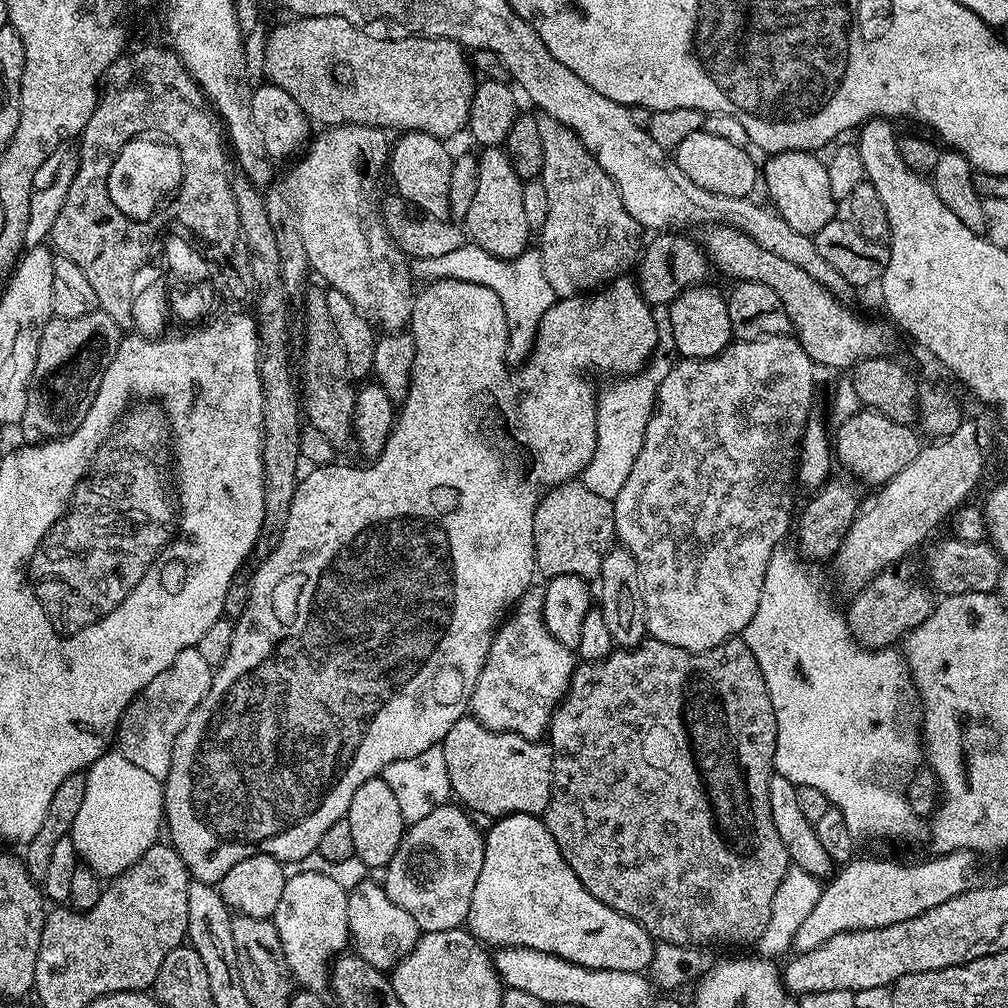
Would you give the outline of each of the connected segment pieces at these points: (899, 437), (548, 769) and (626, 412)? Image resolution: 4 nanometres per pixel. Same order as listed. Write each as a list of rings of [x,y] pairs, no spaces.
[[[861,410],[839,421],[840,429],[834,432],[834,460],[845,468],[849,477],[868,484],[883,486],[894,474],[906,470],[920,453],[921,437],[915,427],[899,424],[873,410]]]
[[[465,718],[450,726],[450,734],[446,734],[442,747],[446,754],[446,770],[450,774],[452,796],[465,809],[473,813],[481,812],[487,818],[514,814],[543,817],[552,793],[552,749],[547,743],[527,740],[513,732],[495,732],[474,718]]]
[[[653,355],[643,372],[617,379],[596,397],[596,448],[584,467],[582,482],[586,490],[594,490],[594,494],[602,494],[607,500],[615,501],[618,490],[630,478],[634,458],[638,458],[638,450],[642,448],[645,428],[656,405],[656,392],[670,367],[670,360],[660,355]]]

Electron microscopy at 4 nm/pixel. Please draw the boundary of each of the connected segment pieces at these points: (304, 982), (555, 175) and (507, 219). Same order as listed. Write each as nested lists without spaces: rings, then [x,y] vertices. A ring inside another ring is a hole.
[[[303,872],[288,877],[286,886],[282,886],[282,902],[270,918],[282,938],[282,950],[286,950],[286,962],[292,971],[292,979],[301,989],[309,992],[323,993],[330,984],[330,965],[337,956],[349,947],[352,931],[350,918],[346,918],[349,889],[338,886],[334,878],[321,872]]]
[[[543,114],[537,115],[536,121],[542,137],[542,179],[548,207],[546,226],[538,229],[542,270],[557,298],[578,296],[607,285],[637,263],[642,229],[622,206],[622,198],[606,170],[598,166],[572,130]]]
[[[488,146],[479,153],[476,162],[476,185],[474,199],[470,202],[470,210],[466,210],[462,224],[466,236],[473,244],[477,244],[486,254],[494,254],[503,260],[529,251],[528,236],[534,229],[526,223],[526,213],[522,203],[522,190],[525,181],[514,170],[507,151],[500,146]]]

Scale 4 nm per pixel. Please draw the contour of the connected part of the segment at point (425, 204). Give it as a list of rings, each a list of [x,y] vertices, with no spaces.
[[[405,132],[397,137],[396,144],[394,140],[386,160],[386,165],[388,164],[389,170],[392,171],[392,184],[397,192],[395,195],[404,202],[413,200],[421,208],[421,213],[447,217],[454,159],[453,153],[448,153],[448,148],[444,145],[447,143],[441,137],[431,136],[425,132]]]

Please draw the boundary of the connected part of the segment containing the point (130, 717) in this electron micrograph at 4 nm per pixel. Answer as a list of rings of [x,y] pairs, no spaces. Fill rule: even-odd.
[[[195,647],[182,650],[182,654],[178,654],[178,658],[174,658],[174,662],[170,662],[170,666],[166,670],[162,670],[162,674],[158,674],[158,678],[154,678],[154,682],[150,682],[150,686],[141,690],[132,699],[130,706],[126,706],[120,719],[120,725],[116,727],[114,744],[119,752],[126,758],[130,758],[130,762],[134,762],[134,766],[146,770],[146,774],[154,774],[154,778],[163,781],[170,770],[172,743],[176,740],[176,735],[180,733],[184,720],[190,718],[190,714],[194,714],[194,706],[198,706],[198,702],[202,702],[202,698],[206,698],[206,694],[210,690],[213,671],[213,668],[202,659],[202,654],[198,654]]]

